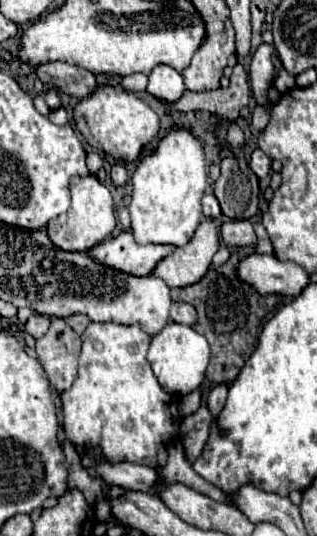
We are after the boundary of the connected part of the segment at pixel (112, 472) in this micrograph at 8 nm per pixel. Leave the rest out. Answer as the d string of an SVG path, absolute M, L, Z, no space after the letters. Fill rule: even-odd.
M102 460L98 464L98 474L106 484L118 484L126 490L152 492L158 478L158 468L132 464L132 462L120 462L112 466L106 460Z

